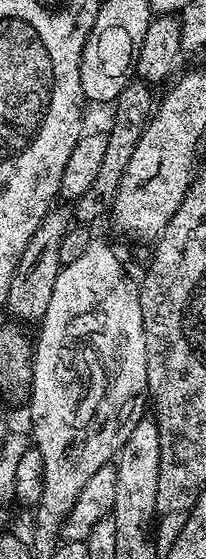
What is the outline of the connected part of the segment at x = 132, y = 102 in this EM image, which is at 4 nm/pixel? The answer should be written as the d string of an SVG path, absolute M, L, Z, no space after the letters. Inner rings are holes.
M132 80L119 94L114 103L114 120L112 128L107 131L107 144L105 157L102 159L101 169L98 171L97 179L91 190L84 192L82 197L75 199L73 219L79 225L93 225L92 222L104 217L111 211L113 200L116 199L118 184L124 175L126 164L130 162L134 148L141 138L141 132L147 126L149 117L154 108L154 98L152 102L151 87L142 81Z

